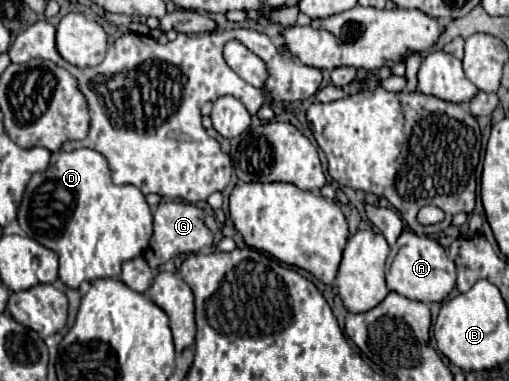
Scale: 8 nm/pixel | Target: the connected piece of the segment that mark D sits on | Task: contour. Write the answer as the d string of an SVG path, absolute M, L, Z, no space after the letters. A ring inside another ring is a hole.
M90 148L72 152L58 150L52 154L50 168L44 174L34 174L26 186L18 224L30 238L58 254L58 279L66 288L78 288L84 280L90 282L94 278L118 278L122 264L138 258L148 248L152 236L152 212L144 194L134 186L114 184L106 158Z

